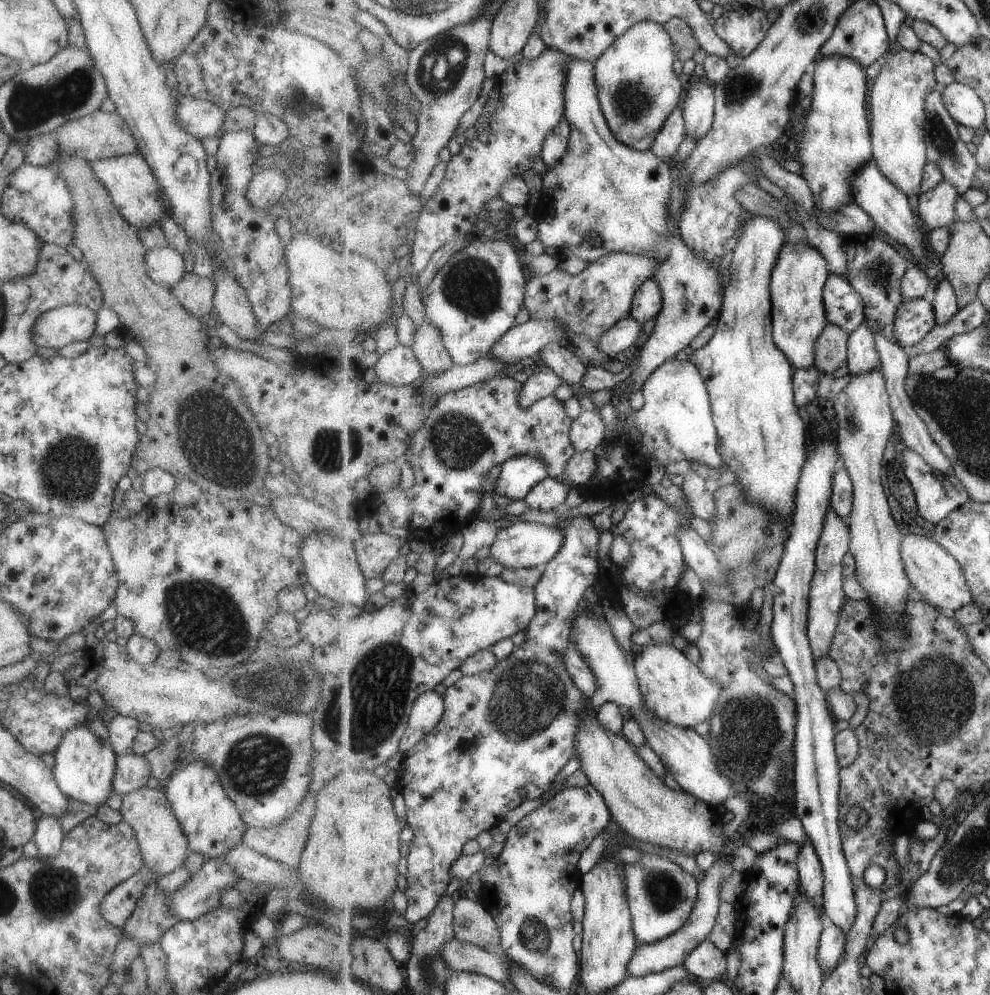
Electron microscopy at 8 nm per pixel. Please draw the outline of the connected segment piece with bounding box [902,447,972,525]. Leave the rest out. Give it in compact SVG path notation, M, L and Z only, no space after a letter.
M906 447L902 452L903 472L909 480L915 492L917 513L932 524L939 524L944 518L947 518L951 512L961 508L966 502L971 500L971 495L963 481L956 475L947 475L941 470L935 470L926 460L915 450Z

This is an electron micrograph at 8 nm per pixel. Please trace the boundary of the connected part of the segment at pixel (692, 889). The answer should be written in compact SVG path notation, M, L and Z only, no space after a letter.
M644 852L637 864L625 863L625 880L638 946L657 942L683 928L692 916L700 896L697 878L660 854Z

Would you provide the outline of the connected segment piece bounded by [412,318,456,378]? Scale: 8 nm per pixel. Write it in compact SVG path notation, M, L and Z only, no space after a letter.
M427 318L419 326L415 342L412 349L423 367L424 374L422 378L425 378L425 376L439 376L439 374L447 372L449 368L453 370L453 366L456 364L451 353L443 344L441 329L433 326Z

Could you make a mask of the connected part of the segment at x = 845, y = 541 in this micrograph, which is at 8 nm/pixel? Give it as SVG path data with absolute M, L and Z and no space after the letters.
M829 506L825 526L817 546L816 567L810 592L808 612L808 637L816 658L825 658L831 652L836 638L841 612L847 604L848 596L844 589L844 556L850 551L850 530L848 520L841 518L832 506Z

